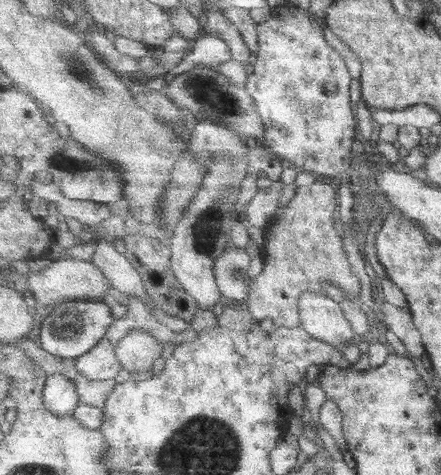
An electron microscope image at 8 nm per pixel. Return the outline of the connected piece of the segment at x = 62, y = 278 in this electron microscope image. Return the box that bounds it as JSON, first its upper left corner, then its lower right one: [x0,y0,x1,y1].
[30,260,113,304]

